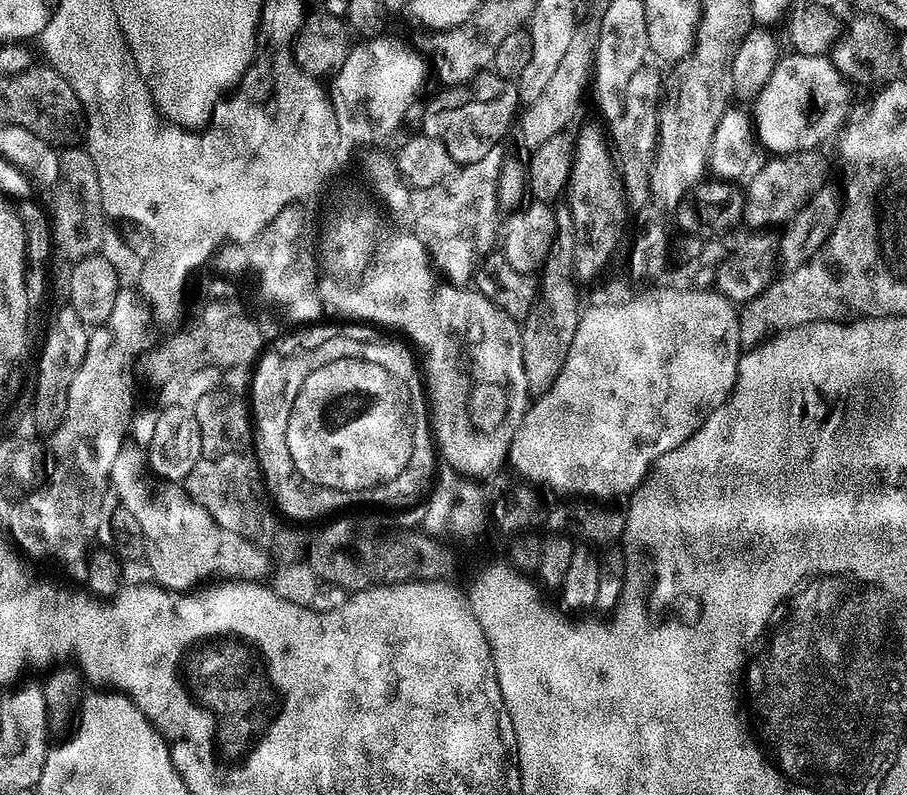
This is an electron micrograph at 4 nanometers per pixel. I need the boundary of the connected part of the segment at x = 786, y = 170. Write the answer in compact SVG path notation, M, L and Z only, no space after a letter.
M823 151L785 152L773 155L772 160L765 159L761 163L758 174L746 184L746 199L744 201L743 223L752 230L767 226L783 225L792 219L797 210L806 206L818 190L829 183L828 164L824 161Z

